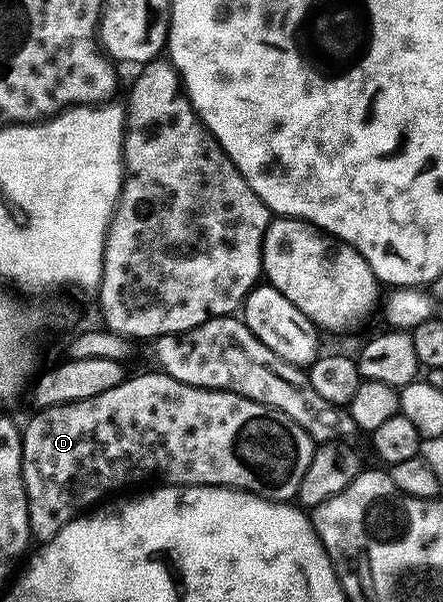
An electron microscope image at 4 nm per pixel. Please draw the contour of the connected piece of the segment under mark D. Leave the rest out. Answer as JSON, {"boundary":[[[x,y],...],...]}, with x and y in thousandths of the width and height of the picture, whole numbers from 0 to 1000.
{"boundary":[[[348,616],[348,620],[318,620],[312,626],[293,625],[289,630],[278,631],[269,636],[269,643],[251,643],[251,650],[233,650],[223,656],[214,656],[205,663],[178,663],[176,666],[163,666],[149,673],[115,673],[102,678],[95,678],[93,686],[84,686],[74,694],[68,696],[59,706],[52,706],[52,718],[47,723],[47,794],[56,804],[56,821],[61,822],[61,849],[65,850],[65,884],[77,894],[86,892],[86,900],[99,902],[115,897],[124,889],[133,889],[133,882],[153,869],[153,865],[165,864],[167,859],[185,857],[194,849],[208,847],[210,839],[217,832],[228,832],[235,829],[244,819],[255,819],[262,812],[273,812],[280,806],[309,806],[316,799],[336,799],[348,792],[348,801],[370,802],[377,806],[506,806],[510,812],[544,812],[551,819],[578,819],[585,826],[598,826],[607,832],[630,832],[637,836],[652,836],[664,831],[675,816],[675,809],[684,802],[684,789],[693,789],[693,776],[702,769],[707,761],[707,749],[711,744],[711,736],[693,723],[693,716],[684,716],[684,709],[675,709],[659,699],[652,691],[643,686],[634,686],[628,679],[614,679],[603,676],[594,669],[576,669],[567,663],[555,659],[544,659],[535,653],[501,653],[497,646],[442,646],[436,640],[424,640],[422,636],[404,636],[395,630],[386,630],[377,621]]]}

